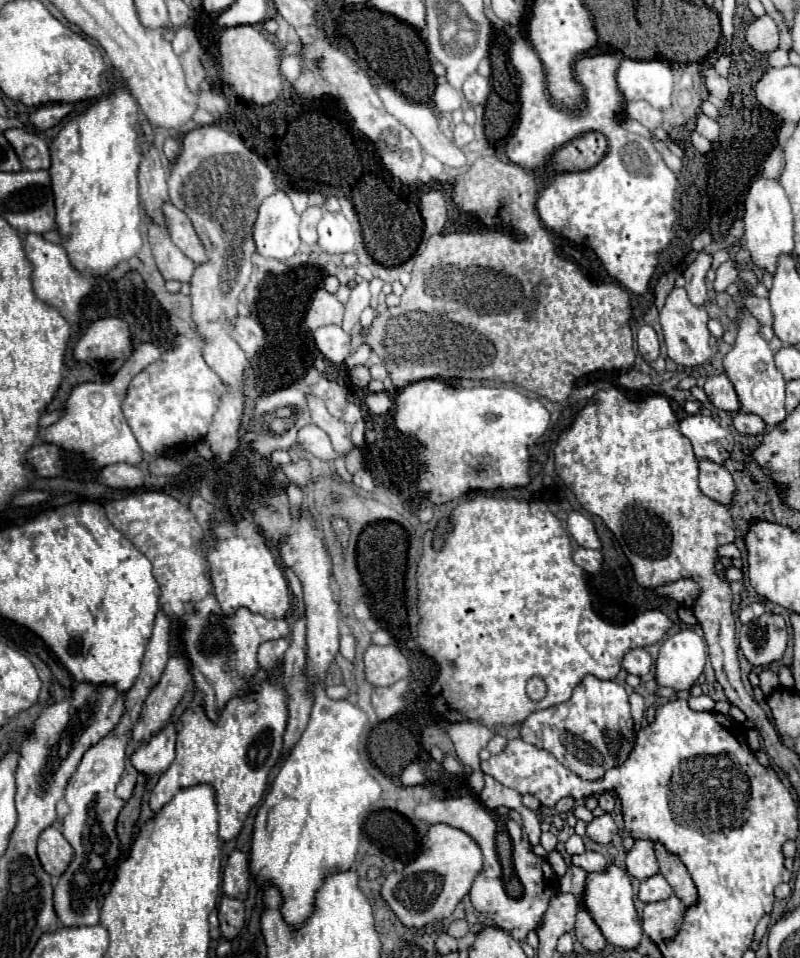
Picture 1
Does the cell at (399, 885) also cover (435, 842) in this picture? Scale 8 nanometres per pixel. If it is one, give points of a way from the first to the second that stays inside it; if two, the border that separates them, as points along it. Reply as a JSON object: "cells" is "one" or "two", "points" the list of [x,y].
{"cells":"one","points":[[422,867]]}

